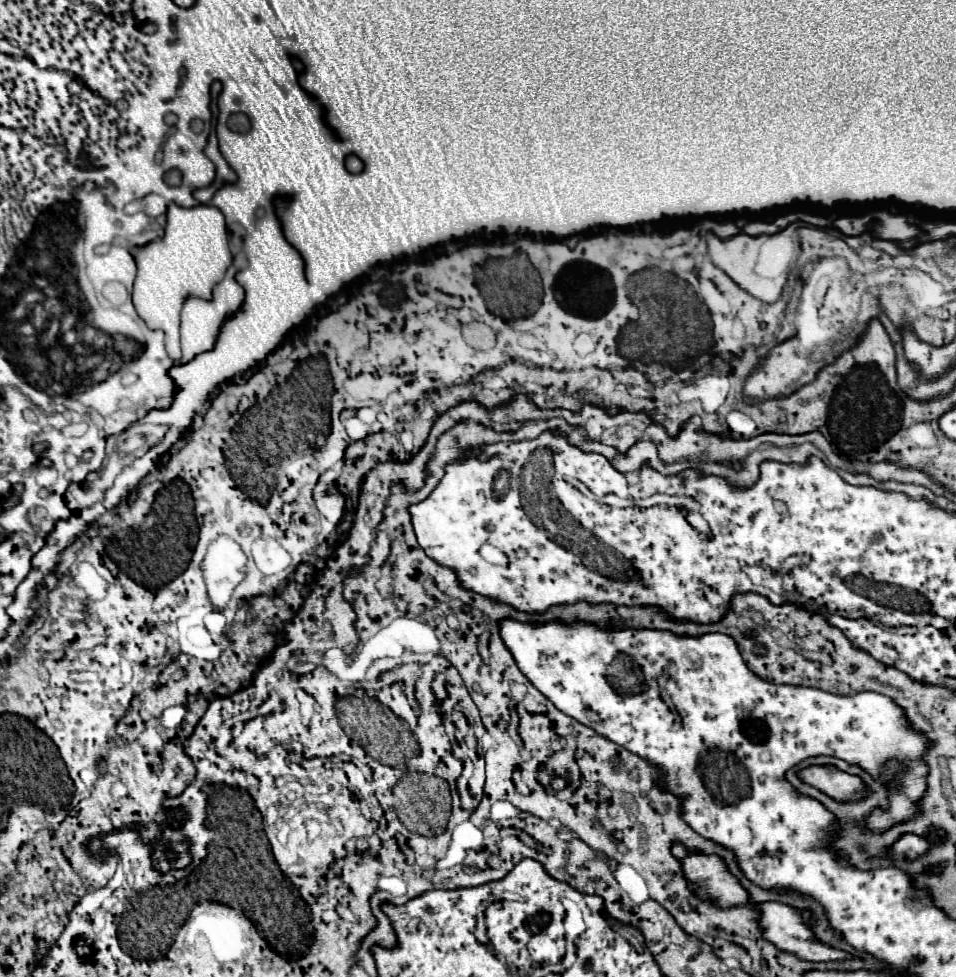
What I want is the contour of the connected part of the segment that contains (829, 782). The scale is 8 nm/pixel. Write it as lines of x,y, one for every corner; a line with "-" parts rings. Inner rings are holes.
811,766
799,772
799,776
835,800
859,800
869,794
857,776
845,774
833,766

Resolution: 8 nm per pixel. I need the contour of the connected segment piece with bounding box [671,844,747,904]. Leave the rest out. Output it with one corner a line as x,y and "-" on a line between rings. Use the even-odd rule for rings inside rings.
675,844
671,852
683,862
687,880
691,880
691,888
695,888
699,896
711,896
711,900
719,900
719,904
743,904
743,900
747,900
747,892
735,876
727,872
719,856
699,856
687,852
683,844

